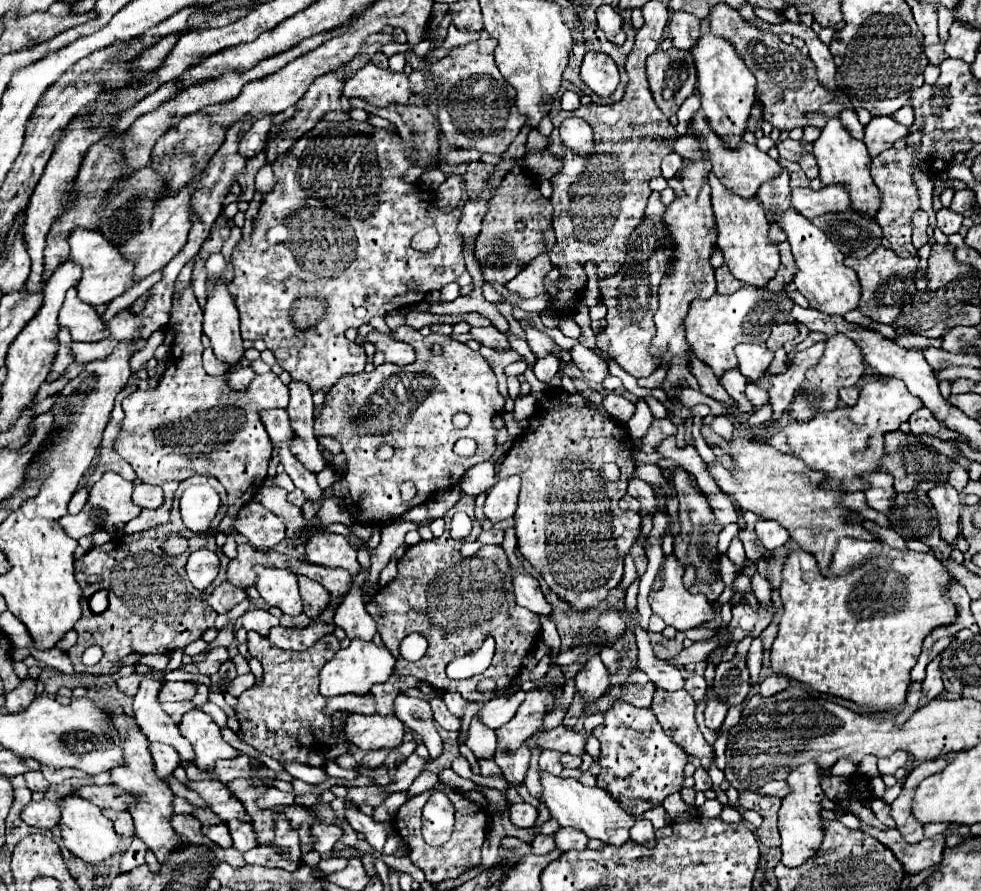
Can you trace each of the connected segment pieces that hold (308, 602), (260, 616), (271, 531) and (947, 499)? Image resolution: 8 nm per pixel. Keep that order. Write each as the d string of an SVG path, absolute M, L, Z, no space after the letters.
M298 575L298 585L300 585L300 597L304 603L304 613L308 617L316 617L322 609L326 609L326 605L330 603L330 595L328 591L324 591L324 587L320 587L320 583Z
M250 609L242 617L242 627L248 631L256 631L260 635L268 635L270 627L278 625L278 619L270 615L266 609Z
M250 501L240 511L240 519L236 521L236 531L248 537L248 541L256 549L270 549L284 539L286 523L282 517L274 515L264 505Z
M940 483L932 491L928 491L928 497L930 497L932 505L936 507L942 535L952 545L956 535L960 533L960 523L958 523L960 521L960 507L962 507L960 493L950 483Z

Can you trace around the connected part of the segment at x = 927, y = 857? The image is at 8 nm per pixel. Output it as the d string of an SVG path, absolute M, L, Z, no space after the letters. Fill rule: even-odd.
M862 823L862 831L870 833L882 845L886 845L900 859L900 863L904 863L906 873L918 873L922 869L938 865L942 861L944 849L946 849L944 835L936 835L932 839L922 839L920 843L910 845L910 843L906 843L902 839L902 835L898 833L898 829L880 831L880 829L874 829L874 827L866 827Z

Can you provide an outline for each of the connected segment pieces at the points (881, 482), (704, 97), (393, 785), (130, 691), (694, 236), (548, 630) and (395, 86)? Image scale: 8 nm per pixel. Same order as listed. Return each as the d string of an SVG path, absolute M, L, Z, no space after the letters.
M872 471L872 473L862 473L860 479L868 483L868 487L864 489L868 507L874 507L876 511L888 513L892 499L896 495L896 491L892 487L892 475L884 473L884 471Z
M712 31L700 37L690 51L694 55L696 71L698 71L698 91L702 101L702 113L712 123L712 129L716 131L716 135L724 137L724 143L728 147L736 147L738 141L742 139L742 133L746 131L750 109L756 101L754 77L746 69L744 61L738 57L732 43L724 37L714 35Z
M412 753L412 755L398 767L396 777L394 777L394 779L390 781L390 785L386 785L384 789L386 789L388 793L406 791L406 789L412 785L412 781L414 781L422 771L426 771L426 765L428 765L428 763L430 763L428 759L418 757L416 753Z
M138 675L122 677L122 679L118 679L118 681L116 681L116 685L118 685L118 689L120 689L122 693L126 693L126 695L134 697L134 695L136 695L136 691L138 691Z
M692 161L684 163L680 171L680 179L668 179L668 185L676 193L676 201L668 205L664 215L664 223L670 229L674 239L674 261L668 269L668 277L660 285L660 307L654 315L656 323L656 337L652 339L652 355L660 355L660 363L668 365L668 375L662 383L662 389L672 399L678 395L676 387L680 379L688 379L692 389L698 389L696 379L688 371L688 343L684 337L684 317L688 315L688 307L694 299L708 299L716 293L714 281L714 267L710 265L710 255L716 249L716 223L710 205L710 187L708 187L708 161Z
M538 615L540 618L540 622L542 625L542 631L541 636L544 638L541 638L541 640L551 647L552 652L550 653L551 658L555 658L558 653L560 652L560 646L561 646L561 638L558 633L557 627L554 622L549 620L547 617Z
M346 63L338 65L332 71L340 71L344 75L346 97L362 97L376 107L386 107L390 103L426 105L426 93L412 95L408 77L404 73L392 73L388 69L376 67L374 63L366 63L356 73L346 73L344 67Z

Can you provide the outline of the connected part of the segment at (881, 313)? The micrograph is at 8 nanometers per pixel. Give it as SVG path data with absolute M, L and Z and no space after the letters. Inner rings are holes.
M880 245L876 251L872 251L870 255L862 257L862 259L846 257L846 267L854 269L858 273L858 279L862 285L862 297L860 297L860 305L858 305L860 311L878 323L892 325L896 321L896 317L900 315L900 309L904 309L904 303L908 303L912 299L912 295L916 293L918 263L920 263L918 255L902 259L884 245Z

